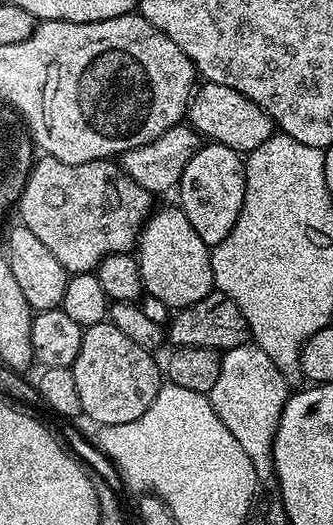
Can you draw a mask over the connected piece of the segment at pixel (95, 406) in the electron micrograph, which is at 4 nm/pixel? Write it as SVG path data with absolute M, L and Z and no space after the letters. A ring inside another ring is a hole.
M110 320L93 324L83 331L81 352L70 366L77 396L81 396L82 417L92 418L96 427L109 424L129 424L157 400L161 385L161 366L155 363L156 355L150 350L133 344ZM160 378L160 379L159 379Z

